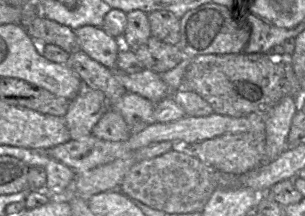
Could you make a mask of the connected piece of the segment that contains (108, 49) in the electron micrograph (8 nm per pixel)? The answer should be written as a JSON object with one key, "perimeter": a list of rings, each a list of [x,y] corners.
{"perimeter":[[[85,25],[74,30],[79,48],[93,60],[109,69],[116,69],[117,57],[122,43],[106,33],[101,27]]]}

